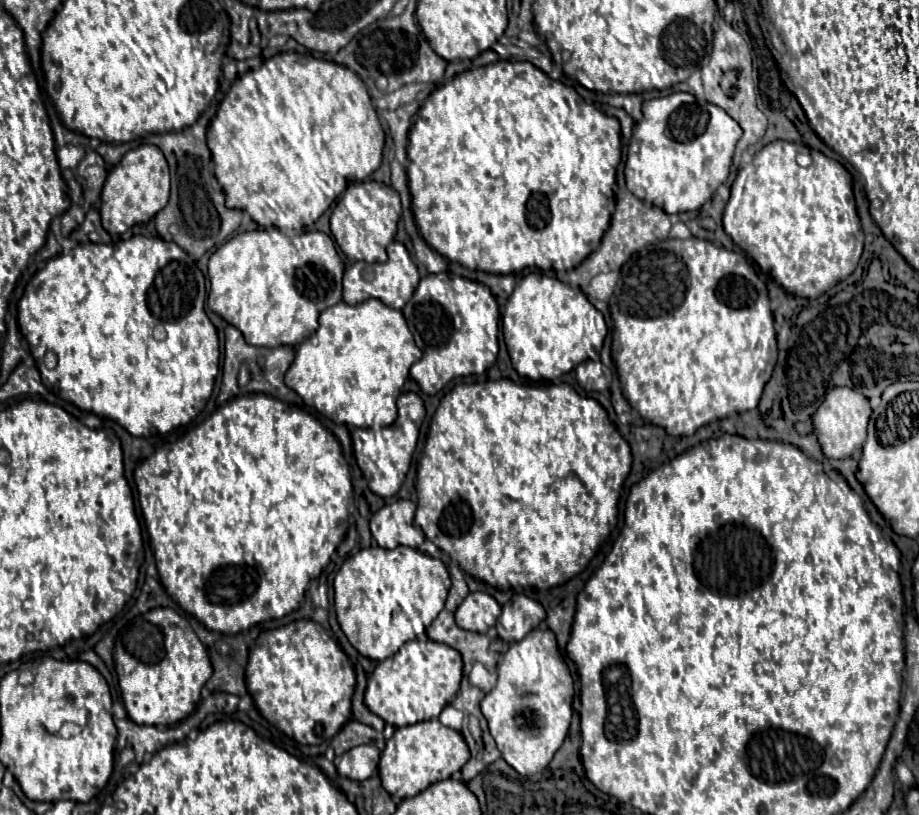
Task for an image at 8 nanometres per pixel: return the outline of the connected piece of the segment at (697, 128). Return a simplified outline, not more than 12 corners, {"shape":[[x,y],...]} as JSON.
{"shape":[[690,93],[642,105],[626,187],[694,211],[728,179],[740,125]]}

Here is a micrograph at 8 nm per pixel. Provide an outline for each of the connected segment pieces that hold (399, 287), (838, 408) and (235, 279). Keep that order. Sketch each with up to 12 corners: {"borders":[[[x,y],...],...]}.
{"borders":[[[400,241],[388,261],[356,261],[344,273],[344,301],[368,297],[402,309],[420,275]],[[832,389],[812,417],[828,459],[862,449],[870,405]],[[244,231],[208,307],[250,345],[300,345],[342,301],[322,231]]]}

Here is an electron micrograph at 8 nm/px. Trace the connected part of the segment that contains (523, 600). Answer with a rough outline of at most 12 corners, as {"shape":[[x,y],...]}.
{"shape":[[514,595],[496,621],[498,637],[520,641],[546,611],[526,595]]}

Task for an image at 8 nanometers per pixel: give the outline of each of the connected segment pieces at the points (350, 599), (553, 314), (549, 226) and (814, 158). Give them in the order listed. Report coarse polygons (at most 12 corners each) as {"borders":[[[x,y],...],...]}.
{"borders":[[[370,547],[334,577],[338,623],[382,661],[444,609],[450,575]],[[522,277],[501,313],[514,369],[555,381],[600,353],[582,291]],[[526,61],[414,115],[424,241],[498,275],[578,267],[620,121]],[[774,141],[738,171],[724,231],[786,291],[856,269],[850,173]]]}

